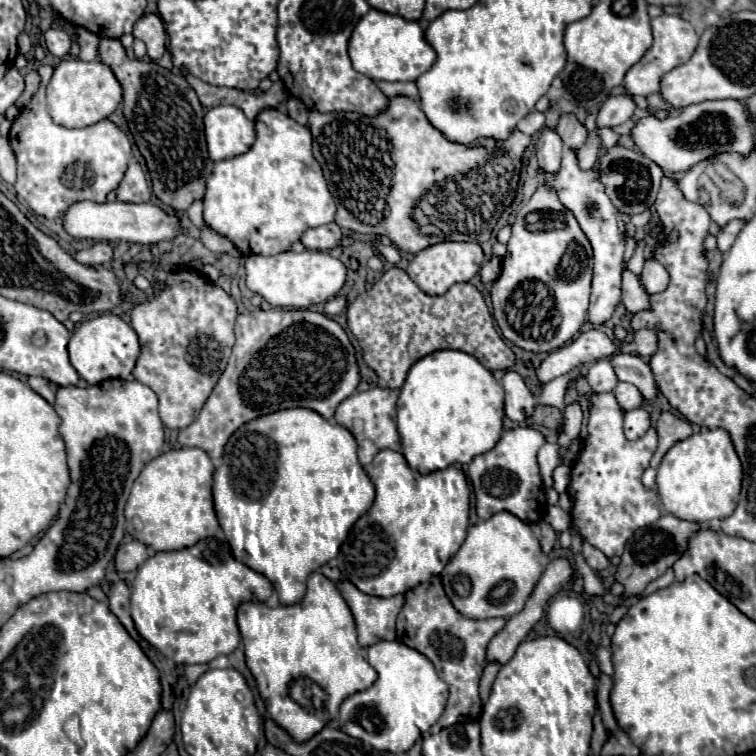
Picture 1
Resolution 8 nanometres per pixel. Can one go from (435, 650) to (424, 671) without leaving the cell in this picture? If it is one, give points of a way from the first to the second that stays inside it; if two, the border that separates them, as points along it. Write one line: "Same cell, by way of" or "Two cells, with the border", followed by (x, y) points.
Two cells, with the border (397, 641), (410, 648), (414, 648), (414, 650), (426, 656), (434, 665), (440, 678), (448, 684), (448, 701), (438, 723)

